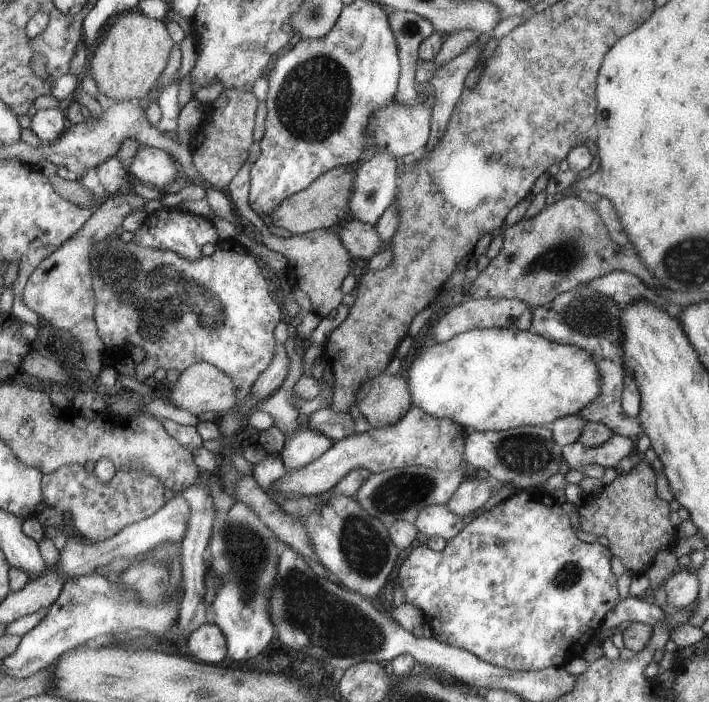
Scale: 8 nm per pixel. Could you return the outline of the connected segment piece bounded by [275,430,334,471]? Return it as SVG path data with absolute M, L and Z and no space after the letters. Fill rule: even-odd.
M300 431L288 437L283 449L275 456L280 458L288 471L291 471L320 458L332 444L334 441L330 437L314 431Z

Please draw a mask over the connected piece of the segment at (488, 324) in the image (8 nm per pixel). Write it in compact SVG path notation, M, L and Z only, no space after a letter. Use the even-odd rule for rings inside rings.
M486 297L483 299L465 298L463 303L454 306L450 312L440 317L438 324L432 329L432 336L439 343L450 341L460 333L472 329L489 329L492 327L530 331L533 326L533 310L528 303L518 299Z

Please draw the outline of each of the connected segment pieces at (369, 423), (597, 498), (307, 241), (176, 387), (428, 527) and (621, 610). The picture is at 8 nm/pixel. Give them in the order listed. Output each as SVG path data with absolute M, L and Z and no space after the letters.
M380 374L357 393L357 416L367 427L395 425L410 412L412 405L409 384L398 374Z
M646 461L630 473L618 473L610 484L586 497L578 512L580 529L607 538L620 570L631 576L645 572L658 552L670 548L677 536L668 518L670 506L656 496L656 474Z
M228 190L234 200L234 210L246 216L262 234L263 245L286 257L286 278L291 288L303 290L310 299L313 311L321 317L328 317L334 308L338 308L342 302L341 286L344 278L348 276L355 260L350 251L345 247L336 229L316 229L310 233L294 235L291 238L283 238L272 234L269 227L264 223L256 211L248 206L248 190Z
M204 361L183 370L177 382L167 383L167 389L167 395L172 404L196 416L204 412L214 412L218 418L222 418L236 408L239 396L239 388L235 385L233 378L217 366Z
M430 505L423 508L417 516L418 532L422 532L429 538L438 536L449 541L454 538L466 526L464 520L446 508L446 505Z
M642 596L623 598L618 605L608 613L603 622L604 630L622 627L630 623L642 623L653 627L664 622L664 613L659 606L642 600Z

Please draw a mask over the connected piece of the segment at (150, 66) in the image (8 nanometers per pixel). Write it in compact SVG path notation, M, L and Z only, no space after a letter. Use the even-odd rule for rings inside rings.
M140 10L117 16L105 28L93 53L90 72L99 92L116 103L143 99L167 68L170 48L174 48L172 38L162 20L149 19Z

